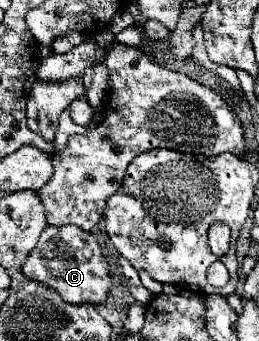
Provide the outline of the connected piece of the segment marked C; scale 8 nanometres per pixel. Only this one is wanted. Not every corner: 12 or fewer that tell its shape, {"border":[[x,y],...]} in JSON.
{"border":[[46,226],[22,270],[74,306],[106,304],[96,236]]}

